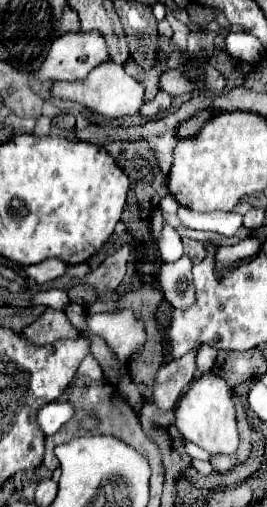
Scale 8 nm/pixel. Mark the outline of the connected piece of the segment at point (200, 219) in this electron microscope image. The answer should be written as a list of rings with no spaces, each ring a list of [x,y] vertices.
[[[178,208],[178,220],[182,226],[192,228],[192,230],[208,230],[216,232],[222,236],[234,236],[238,228],[242,226],[242,214],[236,212],[212,212],[212,214],[202,214],[202,212],[192,212]]]

